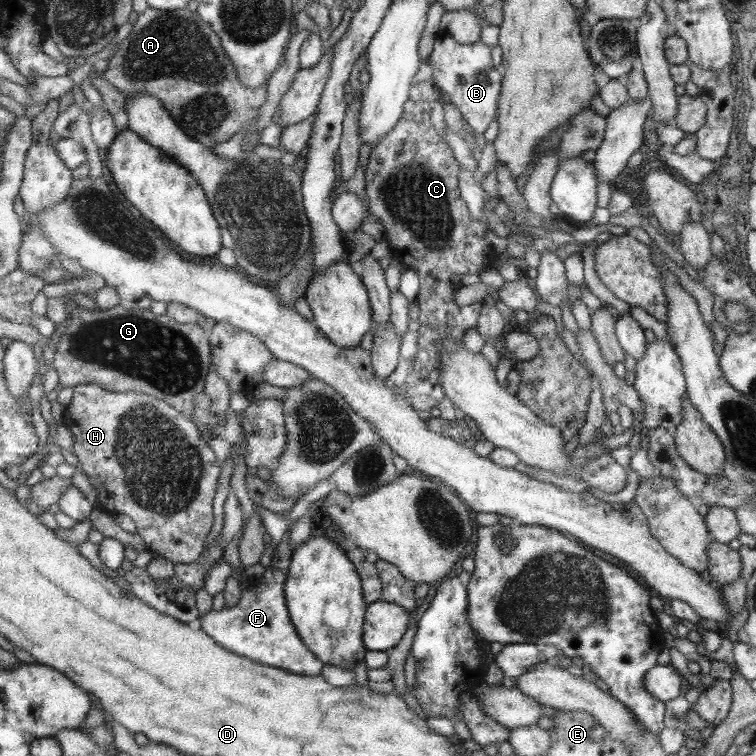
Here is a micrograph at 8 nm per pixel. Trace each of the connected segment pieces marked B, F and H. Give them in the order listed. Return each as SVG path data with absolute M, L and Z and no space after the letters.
M442 33L434 42L432 54L427 57L432 64L434 84L446 92L450 102L462 113L470 133L484 134L499 112L500 84L502 74L492 66L492 54L486 44L463 44L448 34Z
M268 566L263 582L252 583L246 592L242 592L237 605L199 614L200 626L220 646L227 647L234 654L283 671L290 671L292 674L318 676L323 672L324 664L311 650L308 650L303 637L291 621L285 589L287 576L288 570Z
M84 384L75 389L71 404L67 406L64 413L65 424L72 429L75 436L73 452L81 462L84 474L89 477L93 488L97 491L97 502L100 502L106 509L115 514L128 514L136 523L137 533L145 540L149 551L153 551L159 556L173 563L190 564L194 562L198 555L205 550L205 542L208 535L212 533L212 500L218 488L218 478L220 478L220 466L214 458L214 452L208 445L208 441L200 438L200 432L192 420L188 420L182 412L178 412L171 404L164 402L164 399L154 398L152 395L140 394L140 392L115 392L108 391L98 384Z

